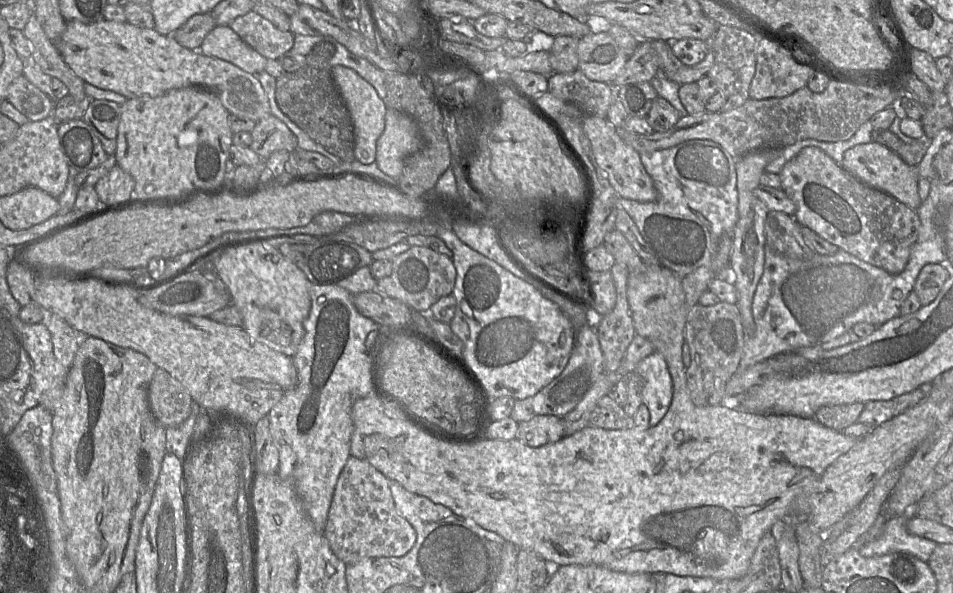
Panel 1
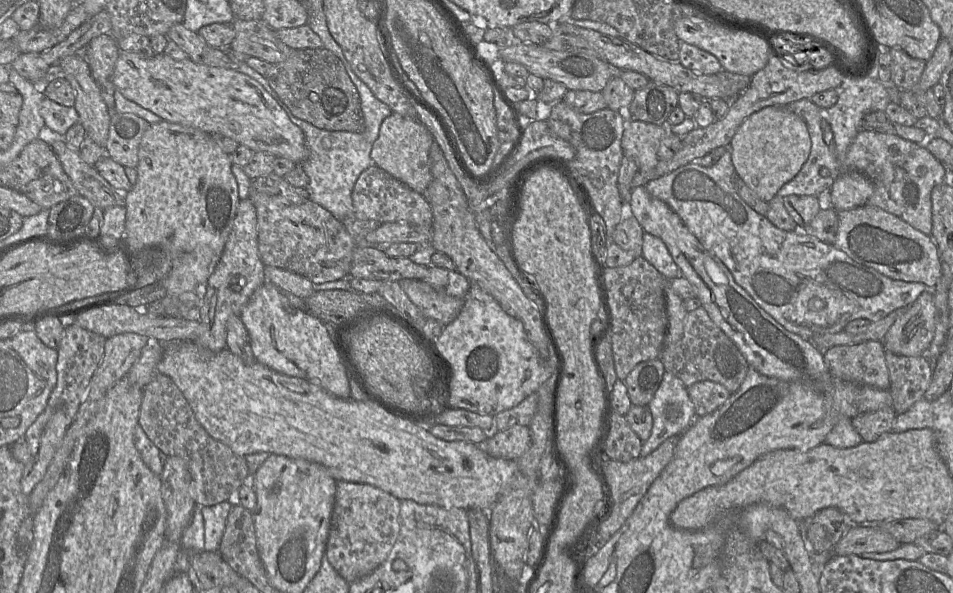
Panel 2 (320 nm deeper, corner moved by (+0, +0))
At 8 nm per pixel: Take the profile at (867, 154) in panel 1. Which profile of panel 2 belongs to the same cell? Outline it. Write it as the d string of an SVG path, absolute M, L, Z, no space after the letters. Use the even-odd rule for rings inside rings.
M857 171L842 172L830 188L832 207L836 211L863 206L874 192L870 179Z

